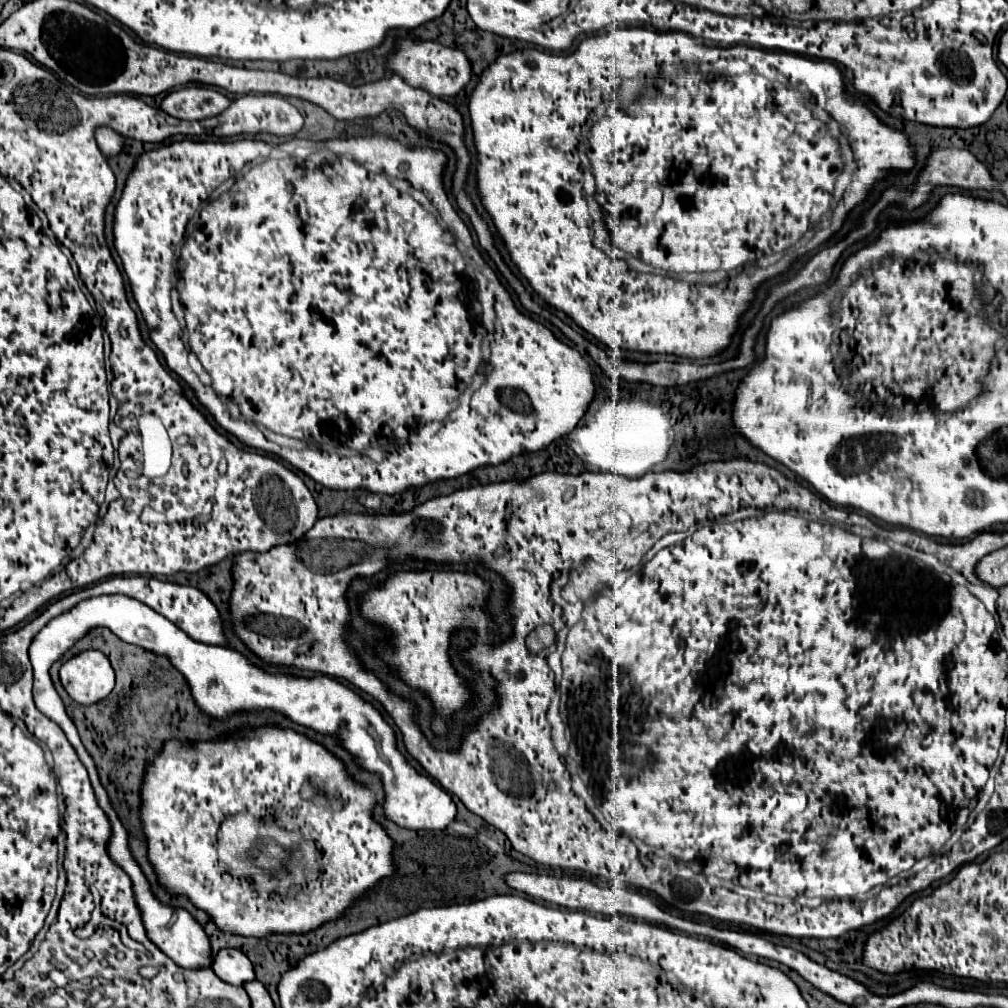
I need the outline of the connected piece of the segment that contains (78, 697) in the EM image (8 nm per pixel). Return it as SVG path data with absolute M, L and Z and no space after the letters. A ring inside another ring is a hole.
M97 649L83 651L67 659L61 665L59 675L69 697L81 705L105 699L115 685L115 673L111 669L111 663Z

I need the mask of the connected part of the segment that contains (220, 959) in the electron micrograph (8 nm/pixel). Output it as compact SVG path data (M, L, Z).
M221 949L217 955L213 955L211 969L219 979L231 985L243 985L255 977L251 961L239 949Z

